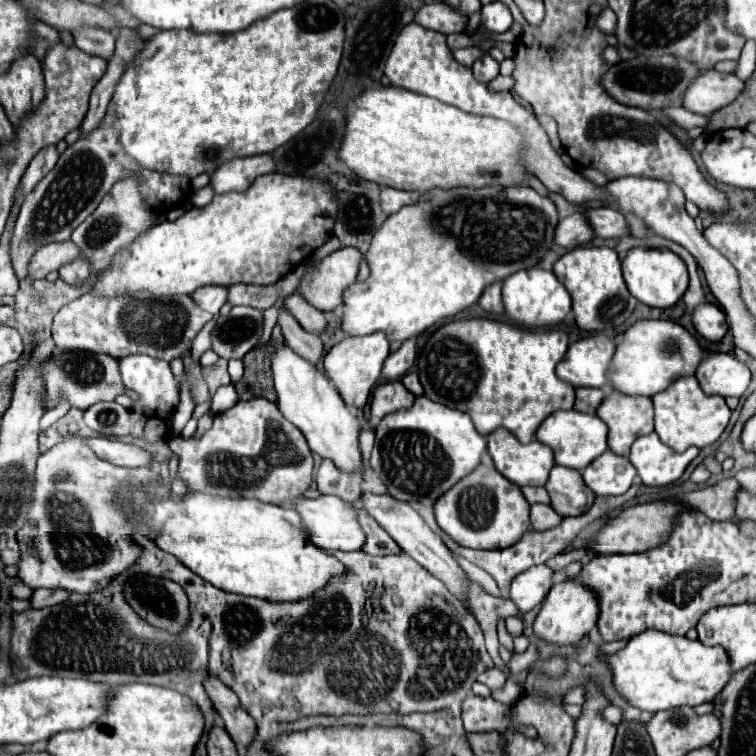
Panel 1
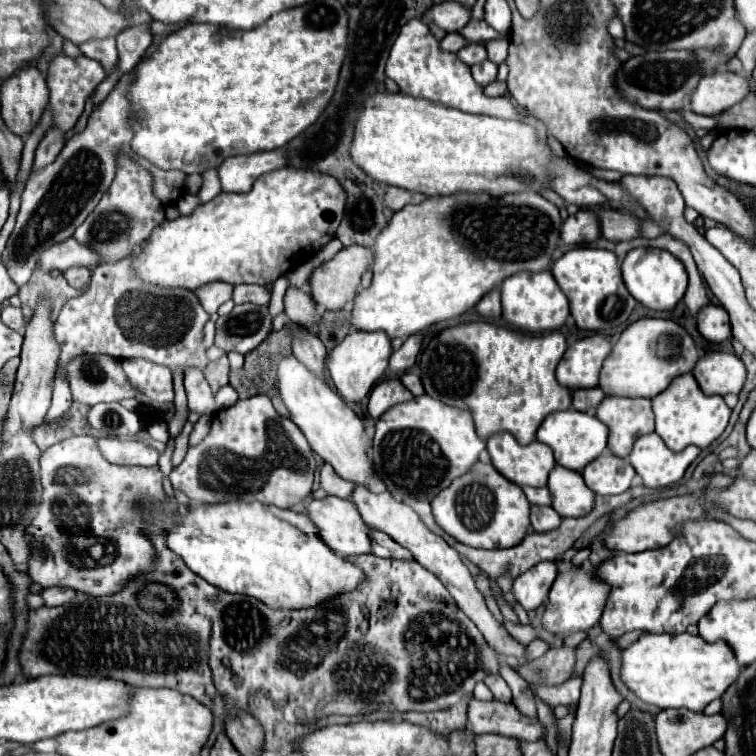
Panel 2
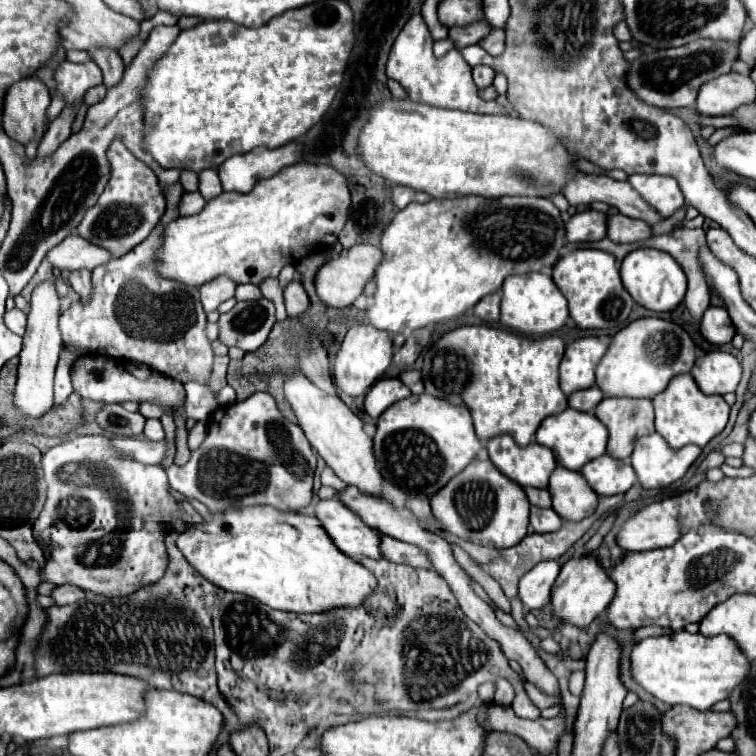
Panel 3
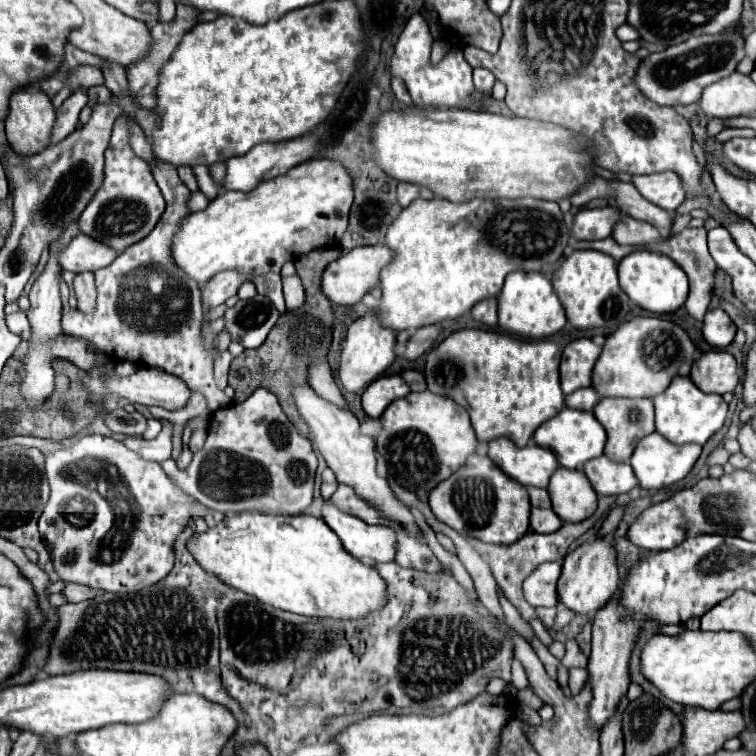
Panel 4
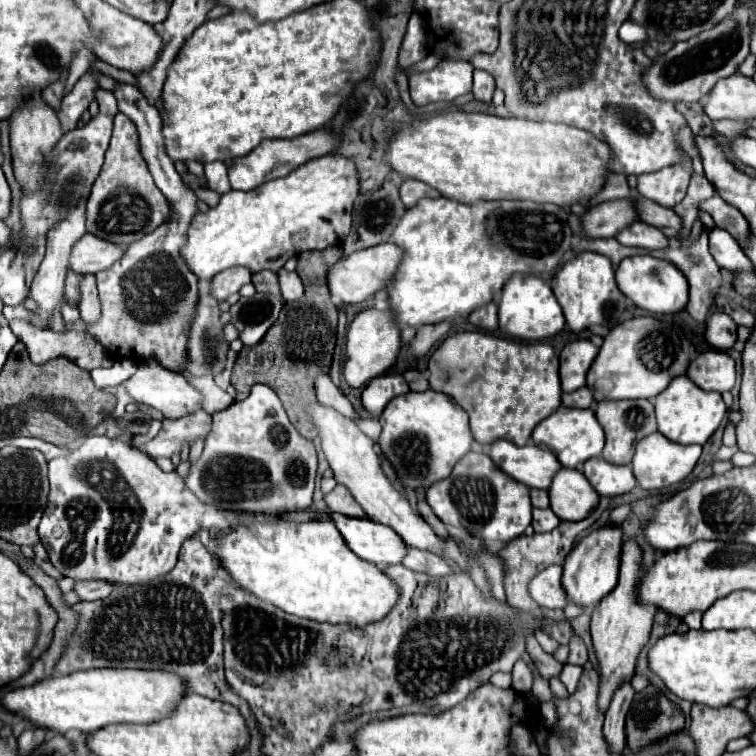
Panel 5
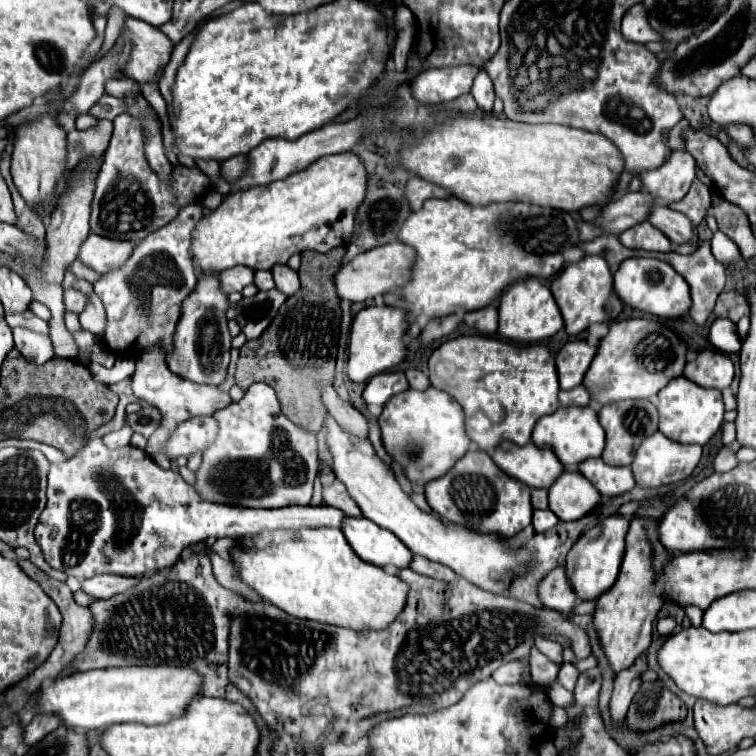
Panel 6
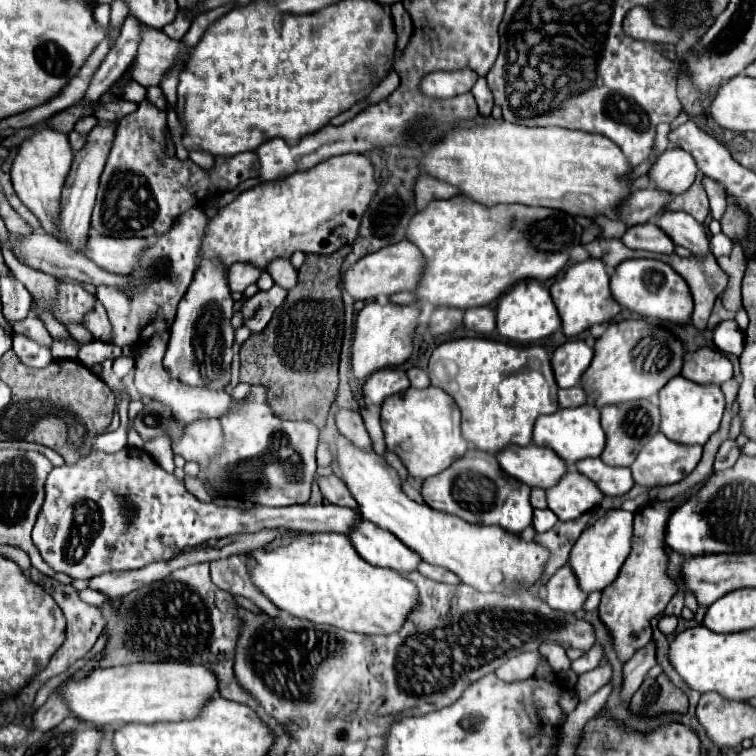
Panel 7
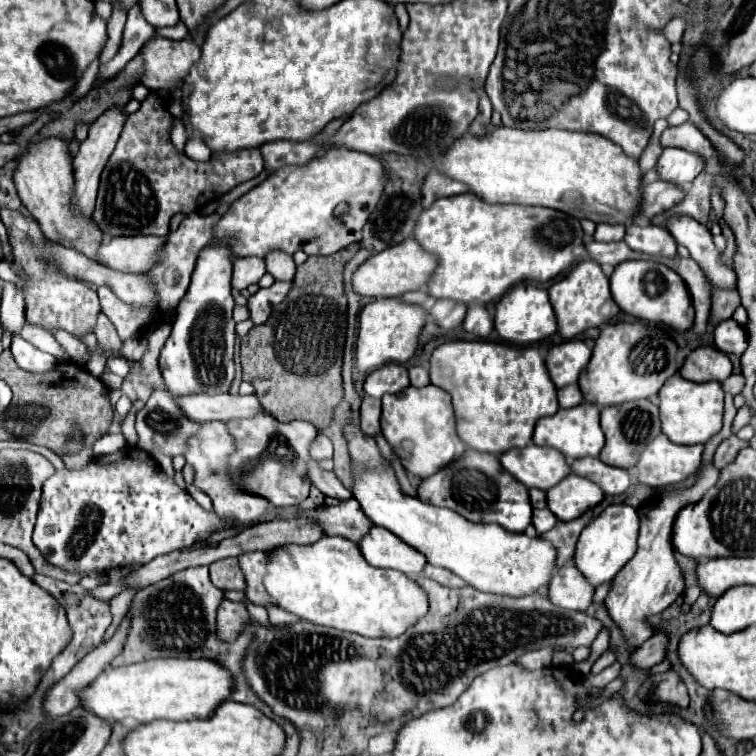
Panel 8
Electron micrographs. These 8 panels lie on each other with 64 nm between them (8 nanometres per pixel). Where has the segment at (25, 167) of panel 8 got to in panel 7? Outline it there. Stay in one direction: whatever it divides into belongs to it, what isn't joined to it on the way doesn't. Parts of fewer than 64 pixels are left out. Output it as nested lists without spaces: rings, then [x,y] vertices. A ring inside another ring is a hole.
[[[40,126],[30,140],[20,144],[14,166],[12,166],[12,184],[18,198],[40,220],[46,234],[56,238],[60,236],[60,232],[56,232],[58,216],[60,216],[60,194],[66,182],[66,176],[70,172],[72,158],[74,154],[68,144],[68,136],[64,136],[62,132],[52,132],[46,126]]]

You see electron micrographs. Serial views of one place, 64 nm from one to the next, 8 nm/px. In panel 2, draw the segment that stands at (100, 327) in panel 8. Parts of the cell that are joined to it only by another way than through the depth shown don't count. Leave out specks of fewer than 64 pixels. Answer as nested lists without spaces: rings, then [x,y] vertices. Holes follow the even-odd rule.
[[[70,268],[64,272],[68,284],[76,290],[86,290],[88,282],[90,282],[90,270],[88,268]]]

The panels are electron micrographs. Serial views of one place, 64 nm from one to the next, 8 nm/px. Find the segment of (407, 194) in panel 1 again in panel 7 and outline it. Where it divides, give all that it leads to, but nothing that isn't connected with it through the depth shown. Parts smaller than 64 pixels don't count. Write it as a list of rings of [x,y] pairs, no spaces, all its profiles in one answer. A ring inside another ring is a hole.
[[[422,174],[416,182],[414,192],[416,192],[416,208],[424,210],[428,206],[428,202],[432,202],[436,198],[452,198],[452,196],[460,194],[460,188],[446,184],[430,174]]]

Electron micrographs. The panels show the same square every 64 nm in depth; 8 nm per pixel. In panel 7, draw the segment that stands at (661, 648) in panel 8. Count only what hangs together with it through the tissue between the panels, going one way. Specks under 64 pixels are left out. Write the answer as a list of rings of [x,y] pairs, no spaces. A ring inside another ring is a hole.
[[[650,642],[644,648],[640,648],[626,664],[624,664],[624,700],[630,700],[632,694],[640,688],[644,682],[648,670],[656,666],[656,644]]]

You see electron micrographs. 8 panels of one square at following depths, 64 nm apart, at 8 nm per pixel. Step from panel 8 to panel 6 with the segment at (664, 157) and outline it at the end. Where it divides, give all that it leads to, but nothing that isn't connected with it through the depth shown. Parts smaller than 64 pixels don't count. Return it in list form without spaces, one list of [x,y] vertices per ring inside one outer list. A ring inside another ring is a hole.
[[[672,150],[660,168],[640,174],[642,190],[650,192],[654,198],[666,204],[684,198],[694,178],[696,162],[684,150]]]

